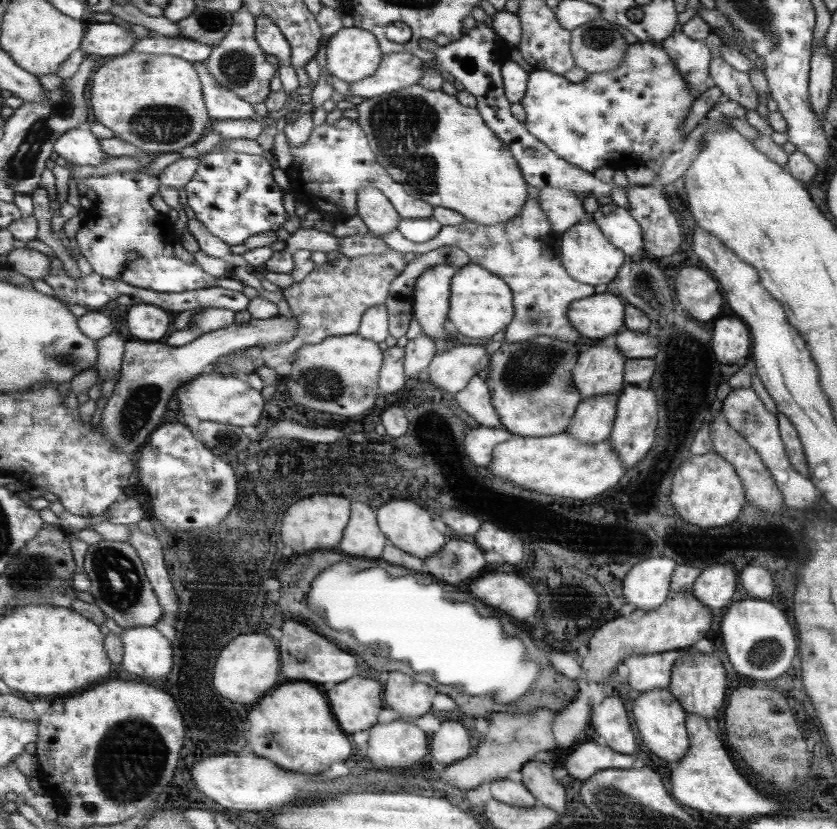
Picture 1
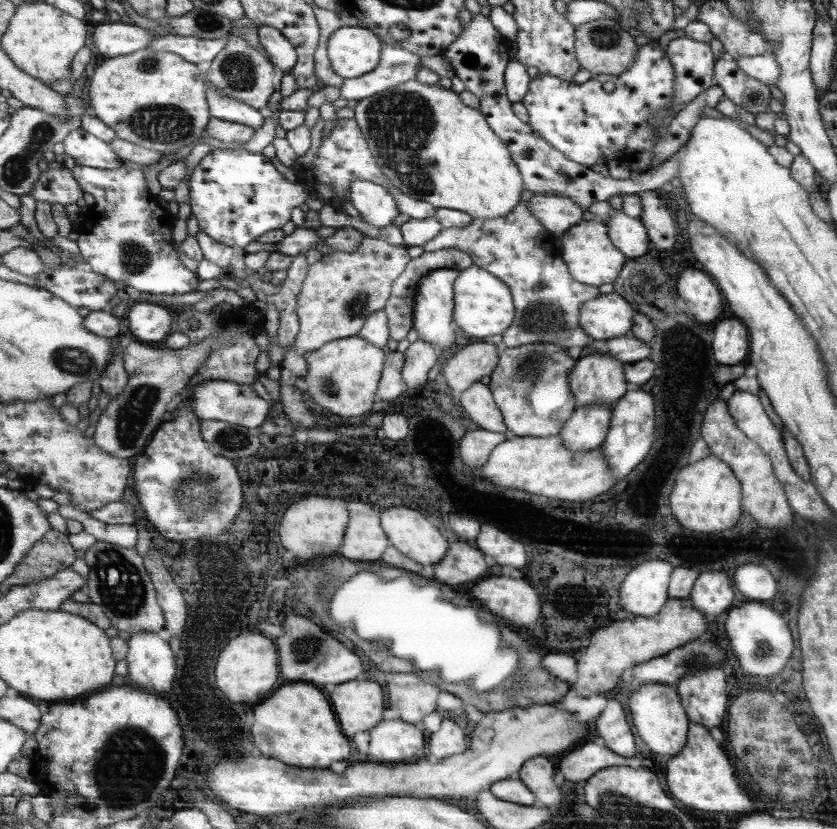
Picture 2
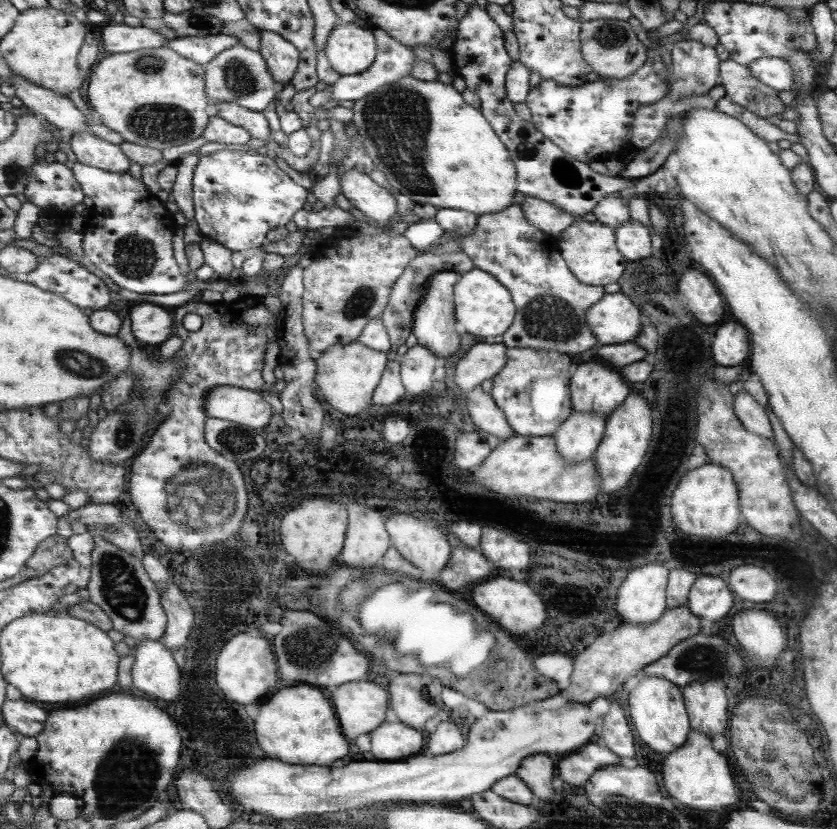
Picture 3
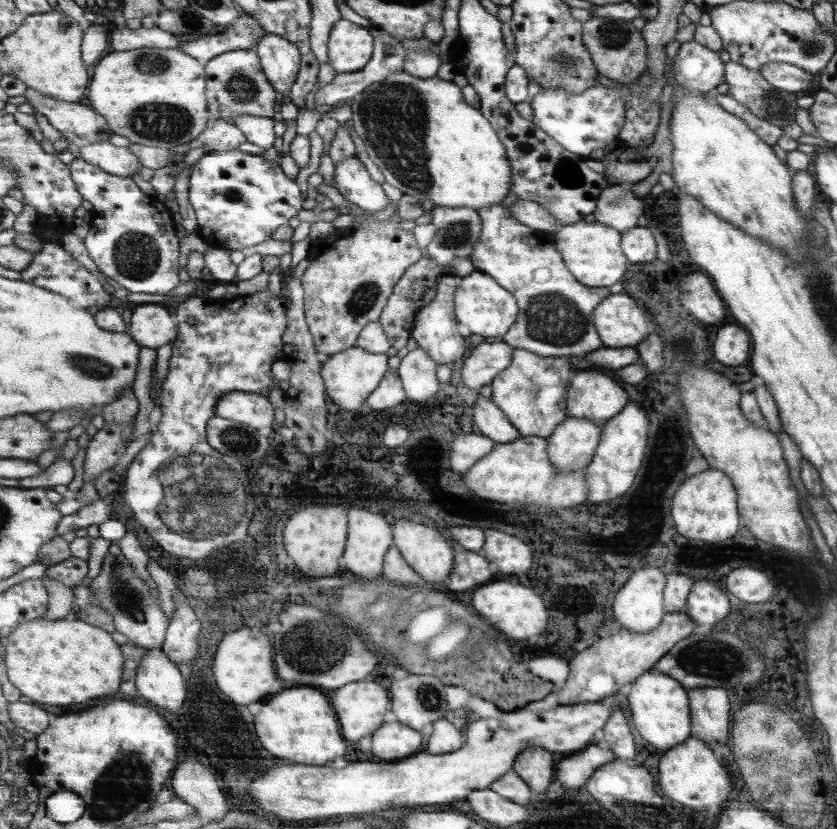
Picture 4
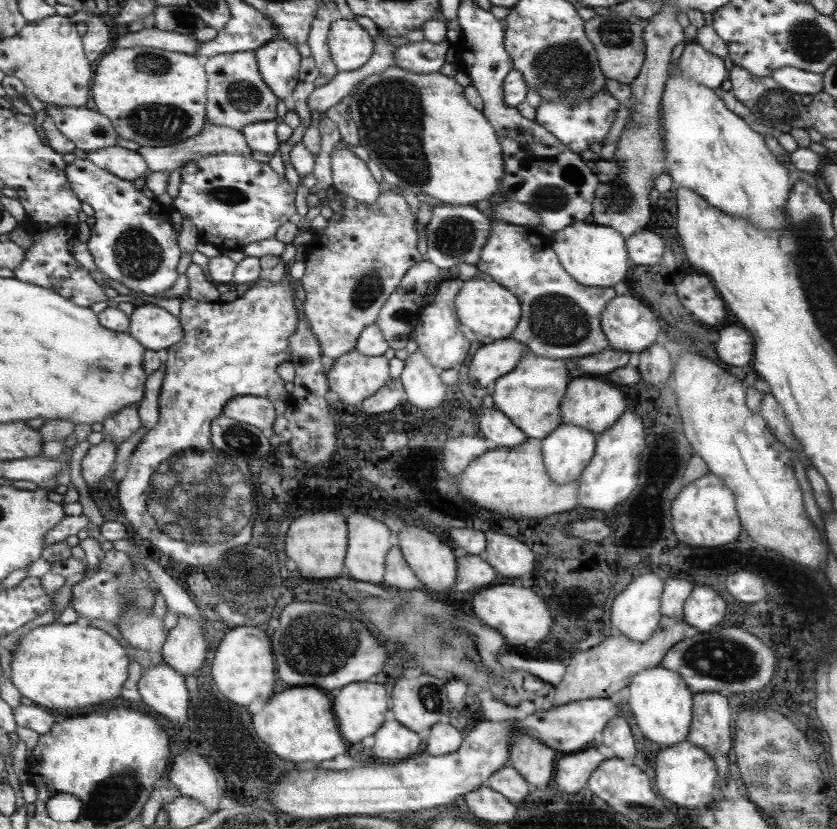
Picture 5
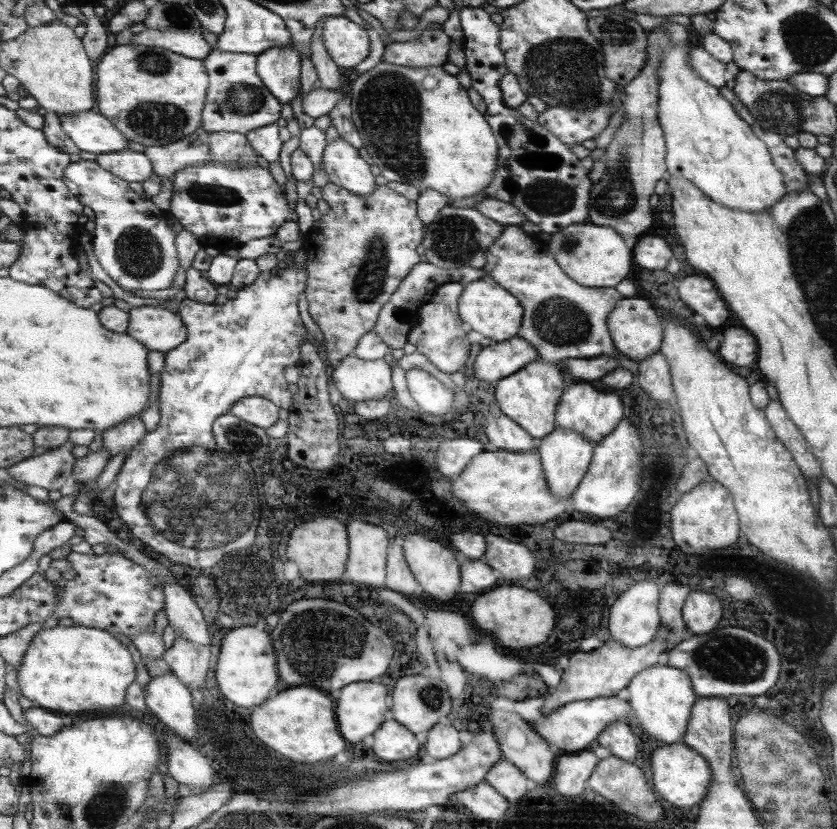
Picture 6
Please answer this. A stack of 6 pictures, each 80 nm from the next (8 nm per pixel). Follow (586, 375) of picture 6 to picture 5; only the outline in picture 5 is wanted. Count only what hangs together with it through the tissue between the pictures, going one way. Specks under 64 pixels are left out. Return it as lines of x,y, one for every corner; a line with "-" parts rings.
607,348
596,352
594,355
579,357
576,367
582,375
605,376
616,368
625,366
629,360
629,353
625,351

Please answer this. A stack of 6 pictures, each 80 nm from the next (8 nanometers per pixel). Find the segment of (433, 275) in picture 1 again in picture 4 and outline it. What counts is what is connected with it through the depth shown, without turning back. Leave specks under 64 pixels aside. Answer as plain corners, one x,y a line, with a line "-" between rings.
439,276
437,286
433,288
433,298
423,308
420,308
414,316
410,336
435,364
437,362
450,364
465,352
465,342
463,342
461,335
457,334
457,326
455,326
457,317
454,315
454,292
461,283
462,279
459,276

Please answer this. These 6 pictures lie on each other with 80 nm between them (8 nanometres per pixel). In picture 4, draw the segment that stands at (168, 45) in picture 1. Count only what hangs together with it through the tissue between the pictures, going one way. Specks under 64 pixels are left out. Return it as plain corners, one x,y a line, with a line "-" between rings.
241,10
239,20
221,33
205,35
200,41
184,42
180,50
193,56
200,63
209,63
213,58
226,52
254,49
266,35
265,30

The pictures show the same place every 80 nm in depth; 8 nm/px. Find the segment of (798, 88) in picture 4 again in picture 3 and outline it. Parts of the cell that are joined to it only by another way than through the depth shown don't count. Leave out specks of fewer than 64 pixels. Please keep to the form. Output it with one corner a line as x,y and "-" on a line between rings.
757,58
746,66
763,84
776,91
790,90
793,73
787,62
781,58

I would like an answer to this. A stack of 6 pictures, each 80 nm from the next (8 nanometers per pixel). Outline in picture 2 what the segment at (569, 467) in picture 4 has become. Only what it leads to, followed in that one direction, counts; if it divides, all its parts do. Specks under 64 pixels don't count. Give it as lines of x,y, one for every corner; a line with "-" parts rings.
602,404
577,406
558,434
568,449
585,452
601,446
610,428
611,419
611,406

